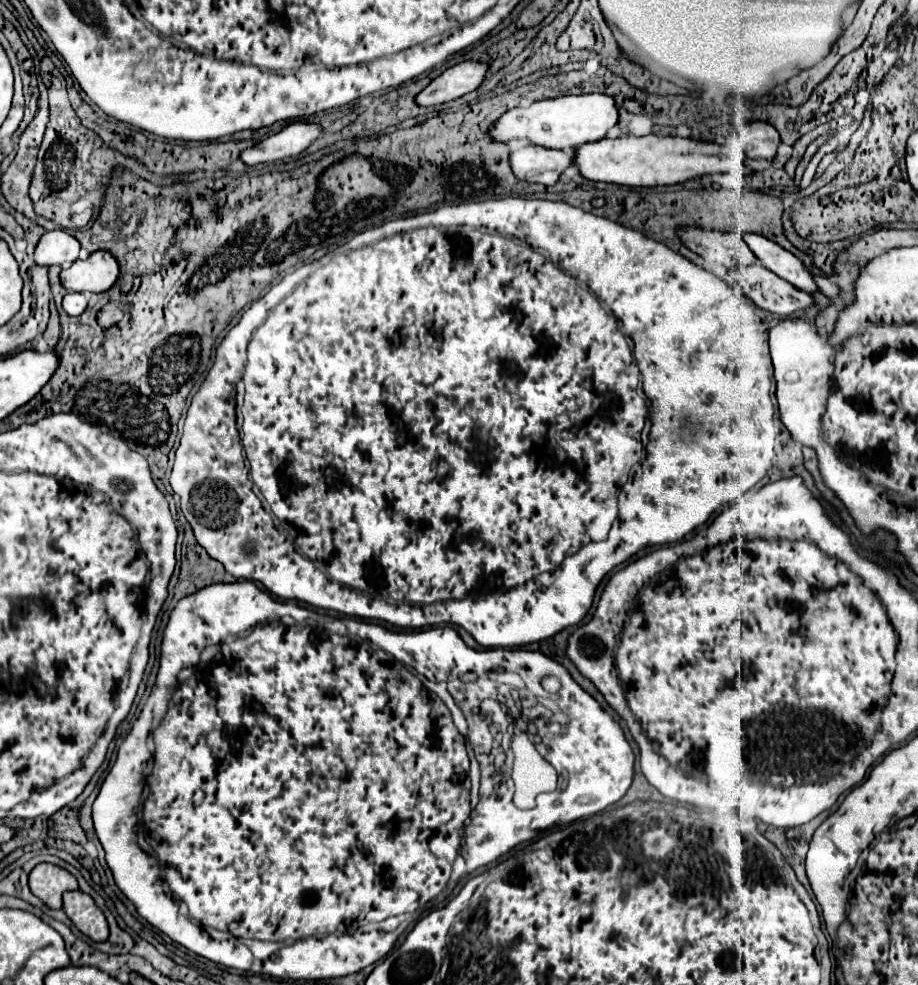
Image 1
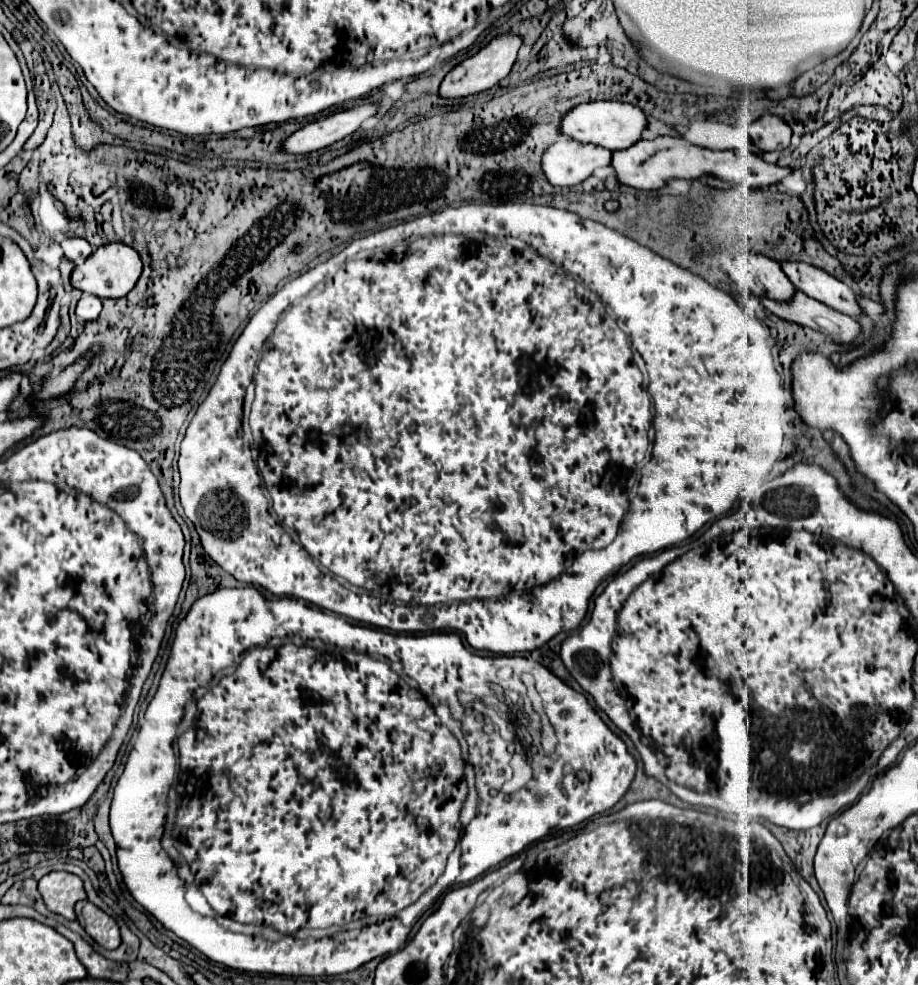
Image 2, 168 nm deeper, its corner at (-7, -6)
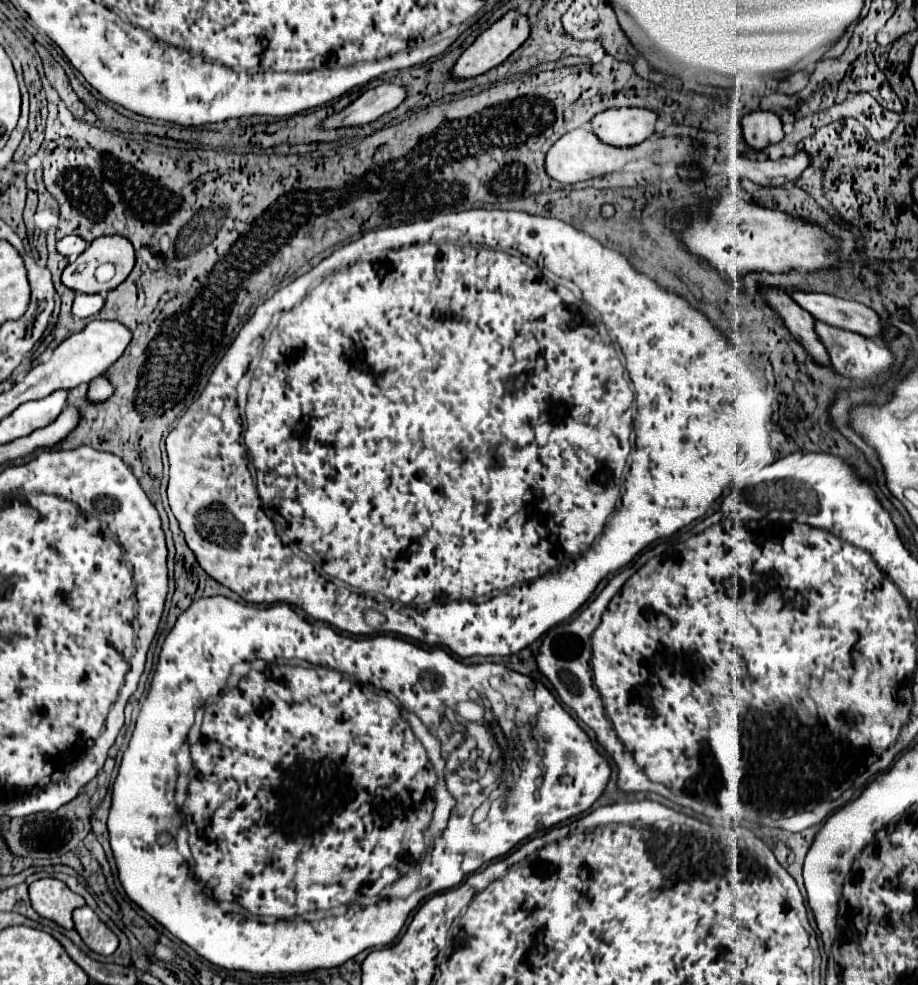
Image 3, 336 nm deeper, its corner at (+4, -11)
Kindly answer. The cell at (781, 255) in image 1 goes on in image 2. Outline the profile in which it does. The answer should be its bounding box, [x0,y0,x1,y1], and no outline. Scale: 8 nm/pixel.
[781,263,865,317]

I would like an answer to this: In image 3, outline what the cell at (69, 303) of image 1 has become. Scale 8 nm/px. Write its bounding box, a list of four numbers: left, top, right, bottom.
[72,294,104,320]

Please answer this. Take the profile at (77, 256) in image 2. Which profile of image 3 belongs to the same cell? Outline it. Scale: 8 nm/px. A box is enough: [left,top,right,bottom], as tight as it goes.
[56,236,88,260]

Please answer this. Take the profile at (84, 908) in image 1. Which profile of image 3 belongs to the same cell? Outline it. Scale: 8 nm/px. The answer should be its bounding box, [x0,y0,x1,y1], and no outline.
[74,906,118,954]

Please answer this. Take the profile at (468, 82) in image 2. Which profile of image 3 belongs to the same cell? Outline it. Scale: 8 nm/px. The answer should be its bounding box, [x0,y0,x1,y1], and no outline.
[450,10,530,82]

